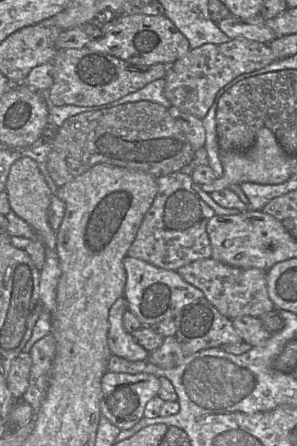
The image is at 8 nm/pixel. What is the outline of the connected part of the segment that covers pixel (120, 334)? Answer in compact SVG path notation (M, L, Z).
M125 297L118 298L109 310L107 342L112 355L129 361L147 360L149 352L140 346L123 325L123 315L128 309Z

